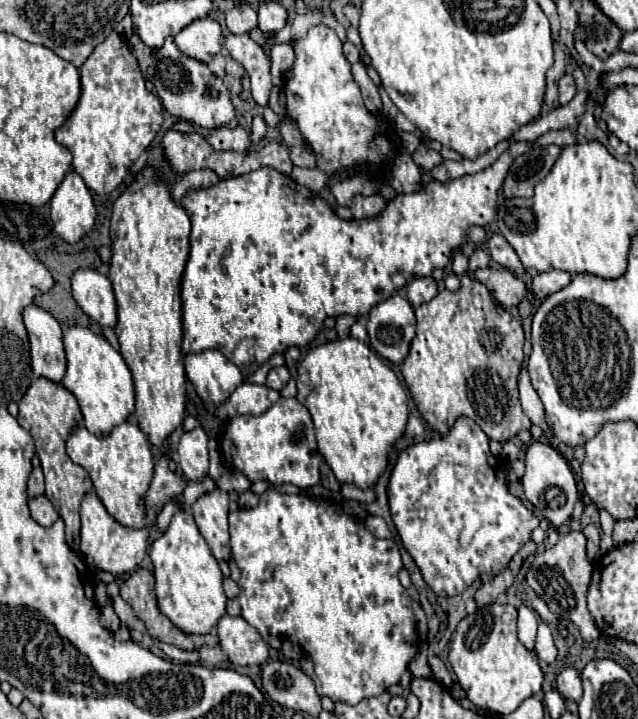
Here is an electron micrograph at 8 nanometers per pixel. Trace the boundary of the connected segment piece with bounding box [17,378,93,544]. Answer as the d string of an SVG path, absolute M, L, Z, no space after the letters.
M37 378L33 386L25 392L25 398L19 402L17 422L33 436L35 452L41 460L41 468L45 477L45 495L57 509L59 516L65 520L69 542L77 542L79 538L79 504L81 498L93 488L89 474L65 452L67 434L83 422L79 404L75 396L61 384L51 382L47 378Z

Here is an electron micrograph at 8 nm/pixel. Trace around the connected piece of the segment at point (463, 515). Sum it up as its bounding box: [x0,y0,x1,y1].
[387,418,539,598]

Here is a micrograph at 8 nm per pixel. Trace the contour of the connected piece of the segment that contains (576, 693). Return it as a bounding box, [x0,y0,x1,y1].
[557,666,583,702]

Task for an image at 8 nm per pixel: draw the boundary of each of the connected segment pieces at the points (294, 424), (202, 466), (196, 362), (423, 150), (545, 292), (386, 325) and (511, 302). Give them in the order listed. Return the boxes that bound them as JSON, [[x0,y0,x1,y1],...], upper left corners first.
[[227,398,323,488],[179,428,209,482],[183,350,243,406],[413,144,445,170],[533,270,571,298],[367,294,415,364],[473,268,525,308]]

